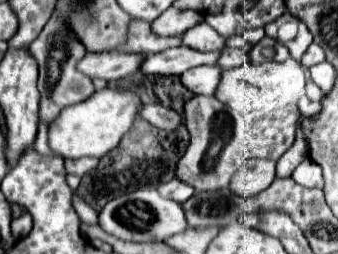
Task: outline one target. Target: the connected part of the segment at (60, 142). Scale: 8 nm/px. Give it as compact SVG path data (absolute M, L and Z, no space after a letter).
M114 89L96 91L86 101L62 109L58 121L54 121L54 125L50 125L48 129L48 147L52 149L52 153L64 159L80 159L80 157L100 159L120 143L122 135L132 127L134 119L138 117L138 109L140 99L130 91L114 91Z

